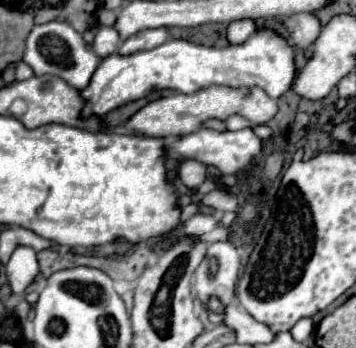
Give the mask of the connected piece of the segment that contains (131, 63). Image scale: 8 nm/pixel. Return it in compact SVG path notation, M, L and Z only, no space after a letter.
M258 30L244 44L230 44L226 48L208 48L188 40L168 40L152 50L142 50L128 56L114 52L106 56L92 74L90 84L80 90L80 96L84 98L80 116L102 118L110 110L116 110L138 98L146 98L156 90L176 90L182 94L192 94L210 86L258 86L270 98L280 98L292 86L294 74L296 68L292 46L270 30Z

